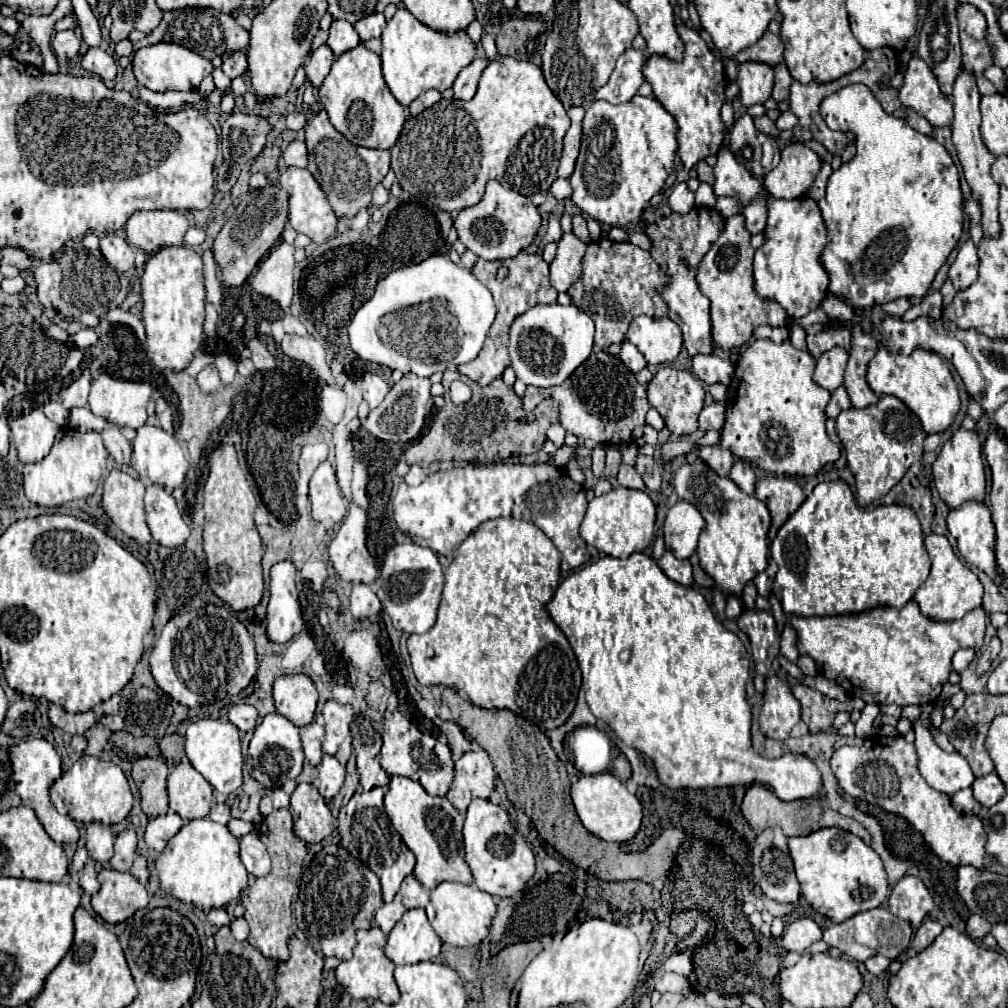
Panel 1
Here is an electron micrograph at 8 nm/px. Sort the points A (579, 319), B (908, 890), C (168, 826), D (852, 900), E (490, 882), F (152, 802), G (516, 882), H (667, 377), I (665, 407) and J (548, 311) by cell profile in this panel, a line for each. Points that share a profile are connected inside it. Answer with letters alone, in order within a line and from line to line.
A J
B
C
D
E G
F
H I

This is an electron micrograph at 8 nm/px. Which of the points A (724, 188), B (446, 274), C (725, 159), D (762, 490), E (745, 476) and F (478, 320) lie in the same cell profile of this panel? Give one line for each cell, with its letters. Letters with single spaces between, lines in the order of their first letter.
A C
B F
D
E

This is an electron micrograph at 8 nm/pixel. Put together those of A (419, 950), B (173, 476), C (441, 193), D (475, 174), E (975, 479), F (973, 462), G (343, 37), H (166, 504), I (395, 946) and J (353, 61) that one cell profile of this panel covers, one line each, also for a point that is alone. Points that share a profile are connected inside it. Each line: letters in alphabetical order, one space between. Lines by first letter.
A I
B
C D
E F
G
H
J

